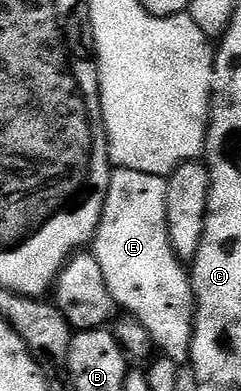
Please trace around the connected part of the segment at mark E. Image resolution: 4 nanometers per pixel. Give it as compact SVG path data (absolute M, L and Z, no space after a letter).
M117 167L109 177L109 192L101 220L97 226L95 247L99 252L99 269L103 269L103 281L107 281L107 289L111 289L114 304L124 314L134 315L151 333L154 348L164 358L178 365L188 364L191 359L193 343L193 281L186 264L176 258L171 245L171 237L167 229L167 189L166 176L139 173L135 169Z

